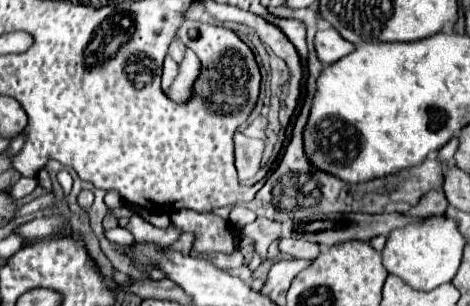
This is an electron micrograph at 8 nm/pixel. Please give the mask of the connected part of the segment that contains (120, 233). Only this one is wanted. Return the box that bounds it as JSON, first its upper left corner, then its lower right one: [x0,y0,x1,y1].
[105,226,136,247]

